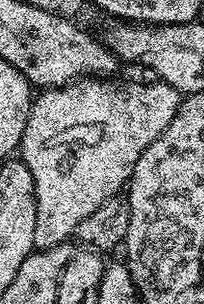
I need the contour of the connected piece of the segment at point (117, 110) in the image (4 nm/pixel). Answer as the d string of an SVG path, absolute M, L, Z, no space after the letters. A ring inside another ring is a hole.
M83 77L75 82L67 83L65 87L45 88L39 94L42 96L39 99L37 96L30 104L30 116L28 117L28 125L24 129L20 158L24 165L28 165L28 173L32 173L32 181L34 182L34 196L36 197L35 248L55 247L67 242L77 232L80 221L84 221L84 217L88 217L88 213L96 213L96 209L100 209L100 205L104 205L104 201L119 194L129 184L130 174L134 171L136 161L140 161L140 153L144 153L144 149L148 149L148 145L152 145L152 141L156 141L156 137L160 137L160 133L164 133L164 129L168 129L168 125L172 125L172 119L176 117L178 106L182 104L183 96L180 92L172 85L161 81L126 83L123 87L118 83L110 82L114 81L103 81L98 77Z

